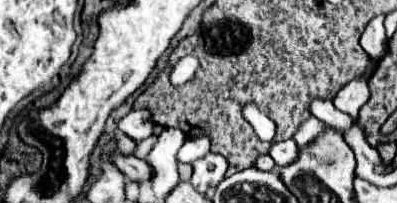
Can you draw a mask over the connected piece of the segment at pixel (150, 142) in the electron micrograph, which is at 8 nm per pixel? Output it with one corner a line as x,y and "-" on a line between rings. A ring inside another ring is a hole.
151,135
150,137
137,143
137,148
134,152
134,155
140,159
146,160
148,154
150,153
154,146
154,142
156,142
156,136

